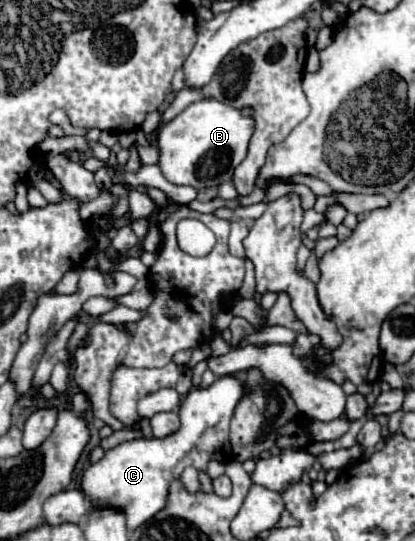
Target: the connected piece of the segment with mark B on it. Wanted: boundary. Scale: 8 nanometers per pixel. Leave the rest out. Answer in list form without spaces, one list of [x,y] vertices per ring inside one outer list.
[[[202,97],[160,129],[158,167],[170,183],[190,185],[194,189],[214,187],[230,181],[234,169],[246,157],[250,137],[254,135],[254,123],[252,107],[236,109],[214,97]]]

